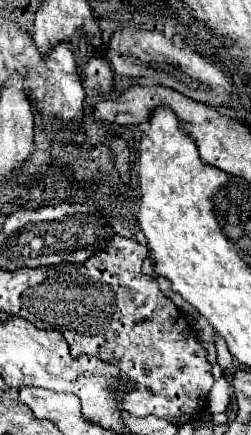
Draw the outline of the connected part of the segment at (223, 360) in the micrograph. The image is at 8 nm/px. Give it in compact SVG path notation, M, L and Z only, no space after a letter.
M215 335L215 347L217 347L217 365L227 371L233 367L233 355L229 355L229 349L225 347L225 339Z

